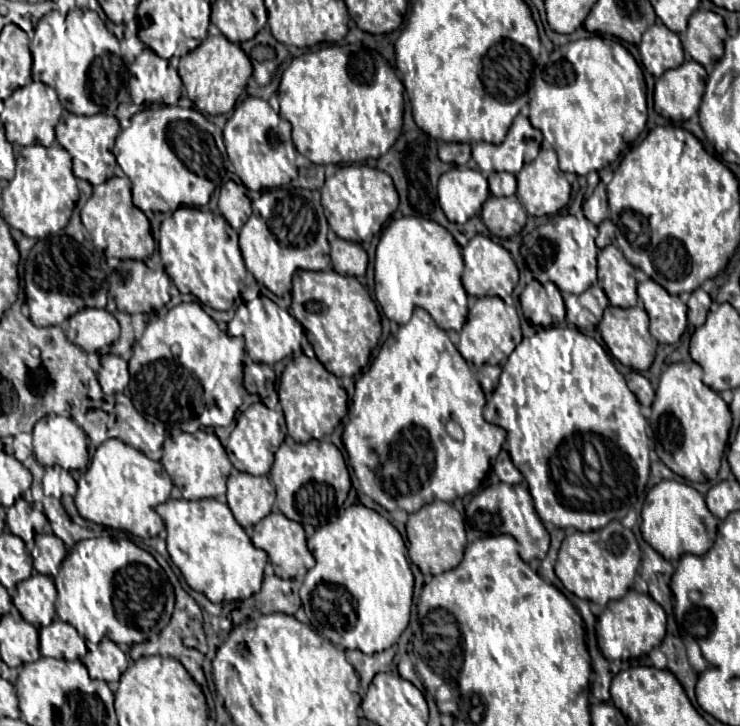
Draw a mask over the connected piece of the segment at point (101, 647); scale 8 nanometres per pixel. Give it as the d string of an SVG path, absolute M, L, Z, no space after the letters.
M102 639L94 651L82 657L92 679L102 679L106 683L116 683L128 667L126 653L110 639Z

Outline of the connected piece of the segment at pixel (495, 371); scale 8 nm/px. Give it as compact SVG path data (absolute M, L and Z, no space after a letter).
M484 364L480 374L479 382L484 391L492 391L498 384L499 377L501 374L500 366L492 366L489 364Z

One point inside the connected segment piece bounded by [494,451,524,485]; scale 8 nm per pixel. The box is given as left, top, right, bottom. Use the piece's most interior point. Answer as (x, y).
(504, 468)

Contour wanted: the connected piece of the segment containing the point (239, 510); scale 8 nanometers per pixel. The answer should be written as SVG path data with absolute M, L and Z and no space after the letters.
M234 467L228 477L228 507L242 527L250 527L264 519L276 501L274 485L268 477L240 473Z

